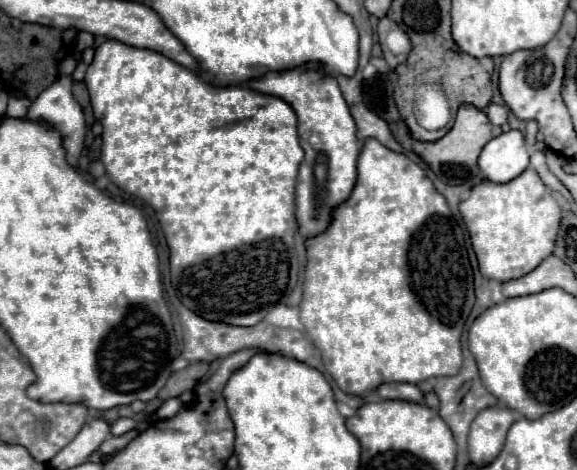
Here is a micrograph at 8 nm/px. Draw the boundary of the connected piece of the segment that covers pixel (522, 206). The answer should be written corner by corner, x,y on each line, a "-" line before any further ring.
533,167
525,169
509,183
499,185
493,181
483,181
475,185
469,199
459,205
459,211
467,225
481,275
487,279
501,283
519,279
533,271
555,249
561,207

